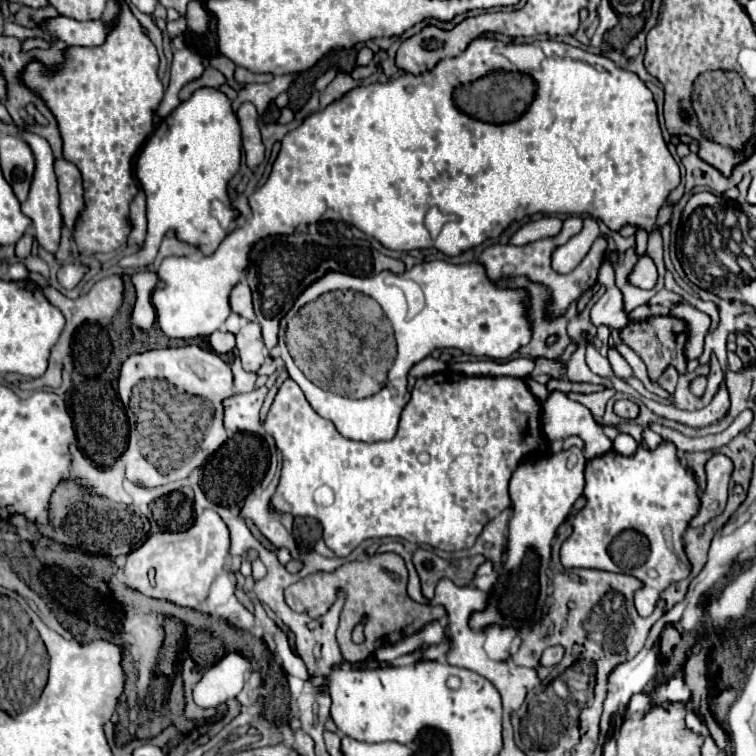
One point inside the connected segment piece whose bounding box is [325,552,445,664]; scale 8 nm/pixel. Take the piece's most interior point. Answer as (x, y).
(379, 583)

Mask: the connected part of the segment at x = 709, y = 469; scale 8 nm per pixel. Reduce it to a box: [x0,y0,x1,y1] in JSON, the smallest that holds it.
[691,454,733,526]

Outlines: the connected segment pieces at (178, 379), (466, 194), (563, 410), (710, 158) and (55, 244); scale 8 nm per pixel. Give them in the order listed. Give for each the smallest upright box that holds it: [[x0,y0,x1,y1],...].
[[117,344,233,488],[151,38,681,338],[543,392,613,458],[699,138,735,176],[21,130,61,252]]

